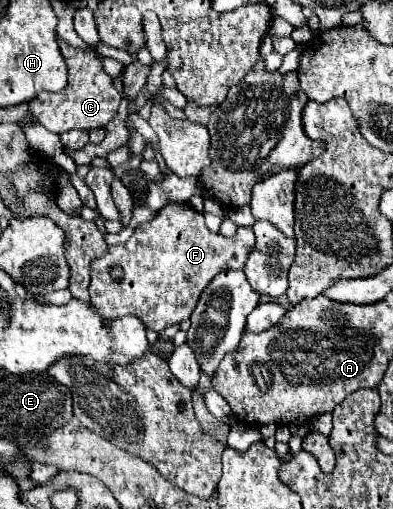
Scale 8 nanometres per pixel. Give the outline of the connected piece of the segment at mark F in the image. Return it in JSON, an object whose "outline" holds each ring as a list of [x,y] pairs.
{"outline":[[[168,202],[154,216],[154,220],[138,224],[126,244],[110,246],[106,256],[94,260],[92,282],[90,282],[90,306],[98,316],[104,316],[106,320],[134,314],[148,328],[162,332],[168,326],[180,324],[182,320],[190,318],[202,290],[216,274],[224,270],[242,270],[255,242],[251,227],[238,227],[232,238],[224,238],[222,234],[210,232],[204,224],[204,216],[196,212],[190,204]]]}

